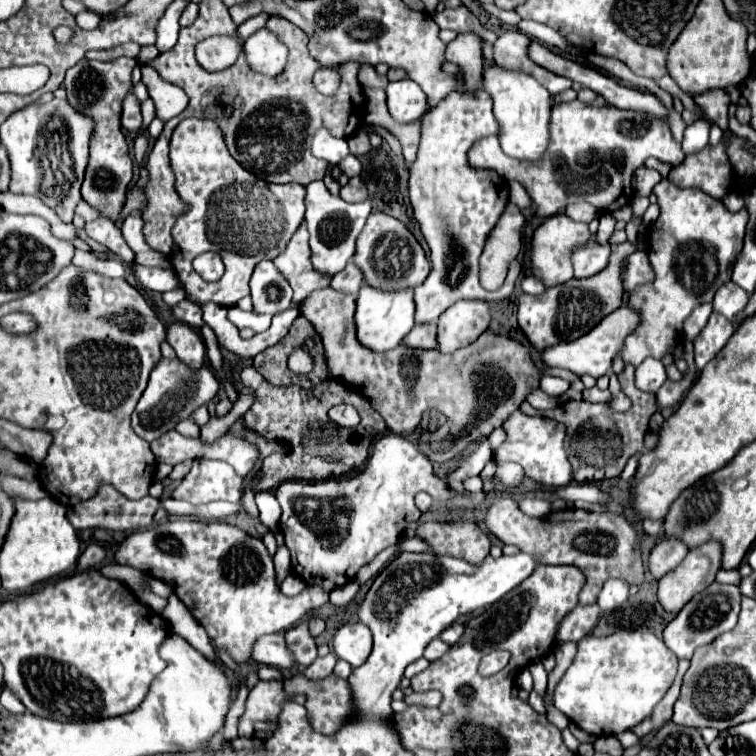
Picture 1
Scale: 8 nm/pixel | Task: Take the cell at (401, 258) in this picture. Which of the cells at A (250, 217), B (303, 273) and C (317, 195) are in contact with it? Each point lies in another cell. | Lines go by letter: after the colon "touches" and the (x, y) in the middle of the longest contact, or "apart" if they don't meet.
A: apart
B: apart
C: touches (360, 234)

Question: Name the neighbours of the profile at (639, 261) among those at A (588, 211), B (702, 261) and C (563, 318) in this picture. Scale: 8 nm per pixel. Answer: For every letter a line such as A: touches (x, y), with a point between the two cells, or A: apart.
A: apart
B: touches (652, 269)
C: touches (622, 280)

